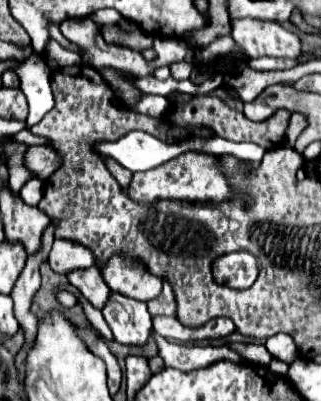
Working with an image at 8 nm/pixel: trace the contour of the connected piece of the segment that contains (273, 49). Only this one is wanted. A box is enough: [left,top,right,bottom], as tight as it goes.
[231,18,301,58]

